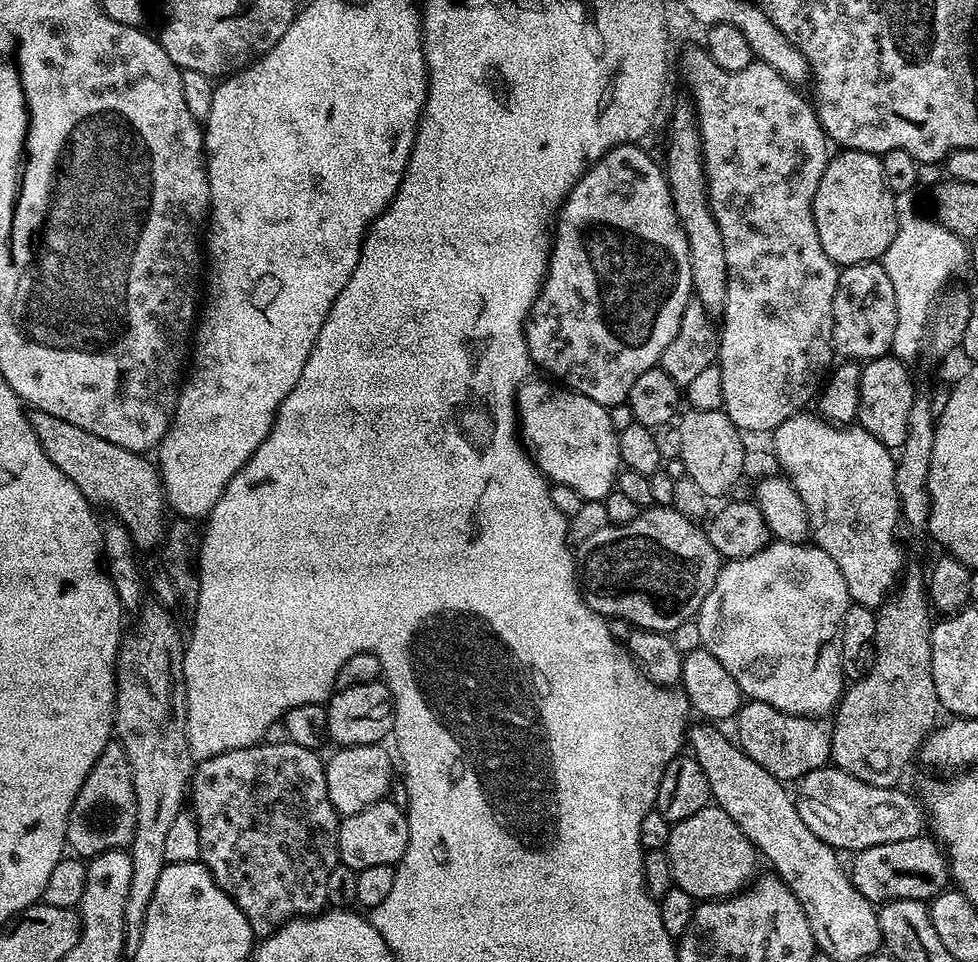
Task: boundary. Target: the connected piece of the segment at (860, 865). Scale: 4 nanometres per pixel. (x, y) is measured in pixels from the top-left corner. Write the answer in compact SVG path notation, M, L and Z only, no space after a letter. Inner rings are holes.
M921 834L902 842L886 842L855 853L851 857L852 868L850 864L853 886L876 906L890 900L932 901L949 887L950 860L945 849L929 836Z

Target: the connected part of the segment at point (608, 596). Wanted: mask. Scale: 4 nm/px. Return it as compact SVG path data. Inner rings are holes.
M649 506L641 511L638 518L634 518L634 522L609 526L580 542L574 552L574 567L578 573L580 594L584 597L584 601L588 603L590 611L605 618L624 620L630 626L645 628L651 632L667 632L670 634L675 628L682 626L682 622L693 619L699 613L702 602L706 602L706 594L710 594L710 590L714 590L714 582L718 578L722 567L722 557L718 554L718 550L714 550L714 546L708 540L707 531L697 521L688 520L681 512L677 512L671 506Z

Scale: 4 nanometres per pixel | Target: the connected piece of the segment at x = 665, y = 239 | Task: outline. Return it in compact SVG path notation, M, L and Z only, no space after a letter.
M635 143L619 144L617 148L610 149L597 164L592 165L581 176L580 181L568 191L568 196L560 205L555 217L554 232L555 228L556 241L550 244L550 251L547 253L544 283L540 285L540 292L537 293L536 300L528 312L528 318L524 322L524 341L528 347L528 355L535 367L537 364L549 372L549 377L555 378L561 385L571 388L574 392L580 392L586 398L594 398L594 402L609 409L615 404L625 403L634 382L637 382L646 370L659 365L662 350L666 350L666 346L674 342L674 334L678 334L678 322L682 322L682 310L686 310L692 296L690 254L684 232L680 229L680 220L674 210L665 169L661 165L659 168Z

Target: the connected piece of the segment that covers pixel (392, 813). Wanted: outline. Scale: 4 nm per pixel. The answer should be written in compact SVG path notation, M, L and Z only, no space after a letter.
M385 798L343 817L339 821L336 833L340 863L350 866L356 873L368 869L369 866L387 864L395 866L400 863L402 854L406 854L406 846L410 838L408 813L393 800Z

